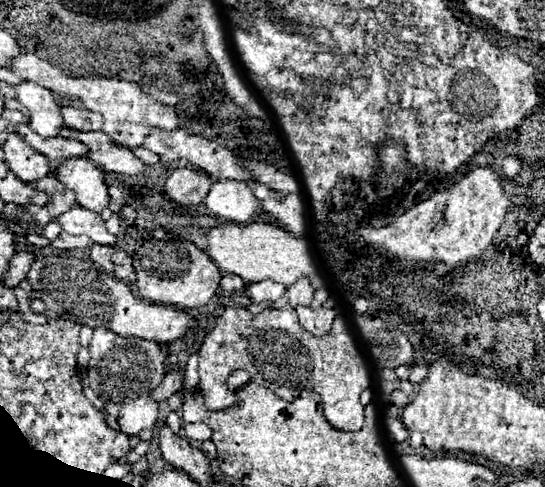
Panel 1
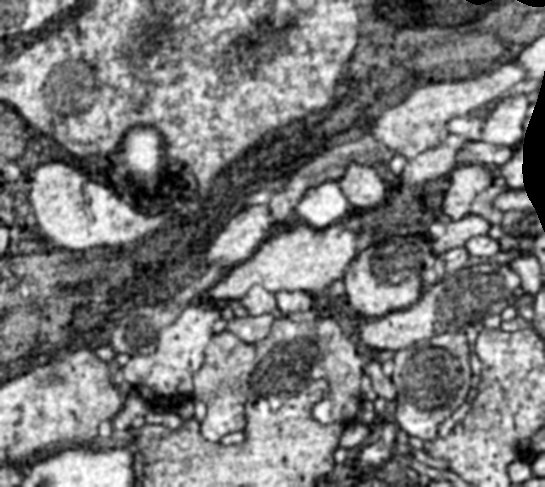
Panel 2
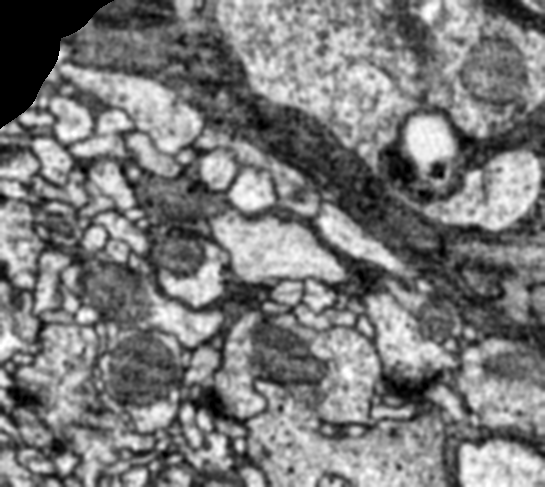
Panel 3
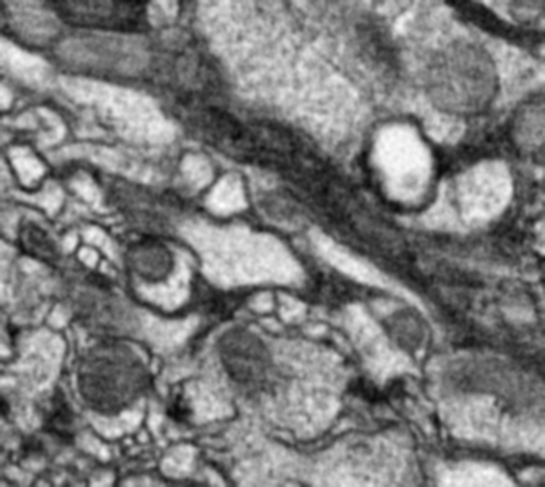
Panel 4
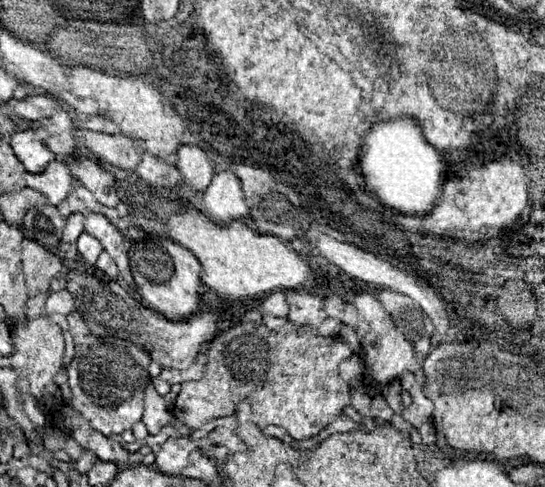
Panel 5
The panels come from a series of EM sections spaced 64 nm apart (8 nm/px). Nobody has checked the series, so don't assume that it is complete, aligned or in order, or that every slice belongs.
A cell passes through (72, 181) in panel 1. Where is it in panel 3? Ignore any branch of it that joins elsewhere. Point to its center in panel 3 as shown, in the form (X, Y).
(107, 175)

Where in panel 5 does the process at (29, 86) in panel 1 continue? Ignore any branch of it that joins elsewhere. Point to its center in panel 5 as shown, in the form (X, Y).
(62, 145)

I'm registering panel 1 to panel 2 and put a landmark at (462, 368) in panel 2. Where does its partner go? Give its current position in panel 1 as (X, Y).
(92, 363)

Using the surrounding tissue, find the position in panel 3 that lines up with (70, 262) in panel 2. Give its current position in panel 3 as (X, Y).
(503, 250)

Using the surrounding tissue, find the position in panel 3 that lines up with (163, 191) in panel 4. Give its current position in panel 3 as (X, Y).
(191, 183)

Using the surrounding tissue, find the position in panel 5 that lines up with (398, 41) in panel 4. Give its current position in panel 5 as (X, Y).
(401, 36)

